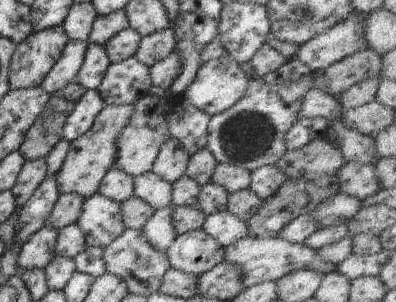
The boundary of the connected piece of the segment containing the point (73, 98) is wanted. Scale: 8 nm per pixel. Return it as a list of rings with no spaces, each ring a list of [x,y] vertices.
[[[75,81],[50,94],[45,110],[27,130],[25,140],[19,147],[23,158],[44,159],[51,152],[62,139],[64,122],[86,92],[87,89]]]

